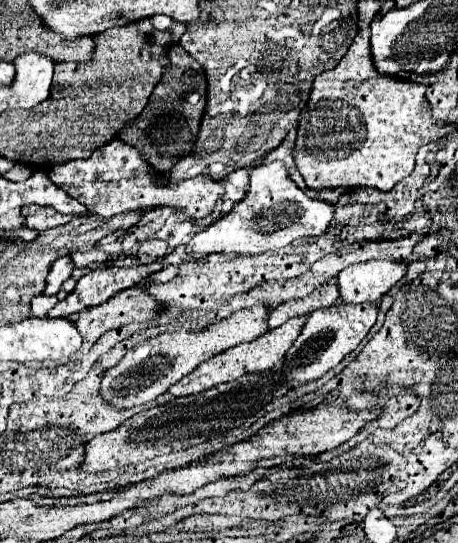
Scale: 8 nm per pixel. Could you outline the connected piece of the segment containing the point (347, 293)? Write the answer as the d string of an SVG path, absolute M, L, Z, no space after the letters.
M371 259L349 265L337 277L341 301L345 303L379 301L405 273L407 265L391 259Z

